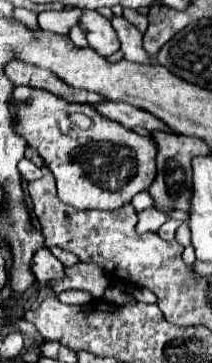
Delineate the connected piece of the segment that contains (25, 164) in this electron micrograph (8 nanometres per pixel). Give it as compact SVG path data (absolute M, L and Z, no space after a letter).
M23 158L21 162L19 162L19 172L21 172L21 176L25 178L25 180L39 180L41 176L43 176L43 172L41 172L41 168L37 168L31 160L27 160L27 158Z

